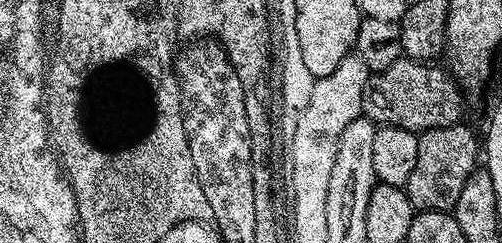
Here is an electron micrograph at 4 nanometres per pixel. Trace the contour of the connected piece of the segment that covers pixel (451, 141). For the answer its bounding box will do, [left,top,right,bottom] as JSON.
[404,123,480,213]

